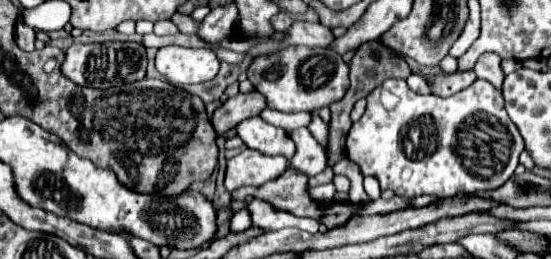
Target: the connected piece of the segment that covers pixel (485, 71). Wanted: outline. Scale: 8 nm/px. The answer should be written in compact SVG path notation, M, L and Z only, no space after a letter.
M487 52L484 53L484 55L480 55L480 59L478 59L476 65L474 65L476 77L486 79L486 81L489 81L496 89L501 89L505 78L505 74L501 72L501 61L502 59L496 53Z

